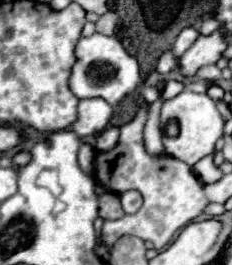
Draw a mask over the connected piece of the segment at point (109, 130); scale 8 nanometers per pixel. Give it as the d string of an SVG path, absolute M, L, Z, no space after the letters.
M107 126L99 136L97 136L97 150L111 150L119 140L119 128L117 126Z

